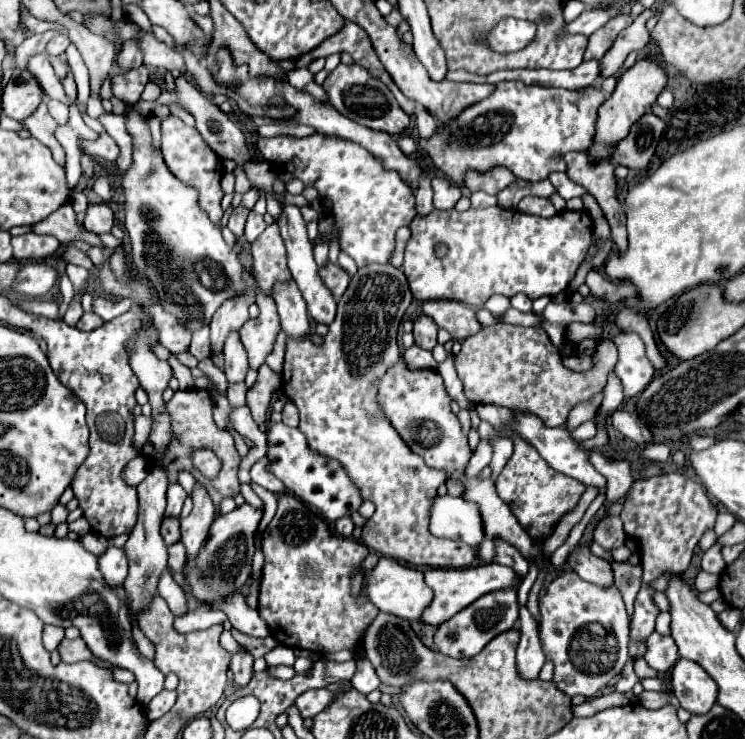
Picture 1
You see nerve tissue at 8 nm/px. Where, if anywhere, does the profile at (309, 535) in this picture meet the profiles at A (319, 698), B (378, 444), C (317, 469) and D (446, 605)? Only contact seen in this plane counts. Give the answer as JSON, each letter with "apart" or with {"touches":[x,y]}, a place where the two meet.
{"A":"apart","B":{"touches":[365,545]},"C":{"touches":[309,506]},"D":"apart"}

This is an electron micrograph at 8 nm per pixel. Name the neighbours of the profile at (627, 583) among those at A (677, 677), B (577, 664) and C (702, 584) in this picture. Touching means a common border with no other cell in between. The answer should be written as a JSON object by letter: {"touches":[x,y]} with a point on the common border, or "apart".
{"A":"apart","B":{"touches":[623,601]},"C":"apart"}

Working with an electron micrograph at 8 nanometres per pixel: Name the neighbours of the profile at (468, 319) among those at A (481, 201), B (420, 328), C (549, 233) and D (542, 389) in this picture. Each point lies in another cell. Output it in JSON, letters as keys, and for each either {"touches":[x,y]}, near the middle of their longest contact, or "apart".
{"A":"apart","B":{"touches":[430,317]},"C":{"touches":[451,300]},"D":{"touches":[472,335]}}

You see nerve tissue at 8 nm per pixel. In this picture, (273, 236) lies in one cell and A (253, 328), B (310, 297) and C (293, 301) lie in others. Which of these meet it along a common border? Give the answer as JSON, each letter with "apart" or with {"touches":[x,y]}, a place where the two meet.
{"A":{"touches":[265,294]},"B":{"touches":[285,249]},"C":{"touches":[279,282]}}

